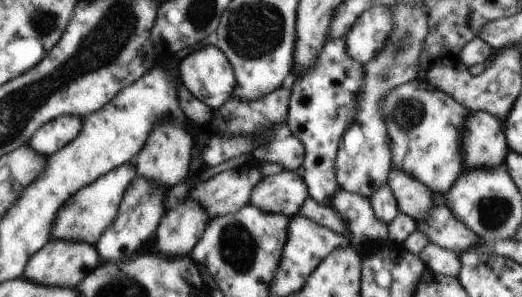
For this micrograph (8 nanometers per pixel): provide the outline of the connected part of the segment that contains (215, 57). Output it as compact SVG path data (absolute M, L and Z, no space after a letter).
M215 44L203 45L179 62L181 82L191 95L213 111L233 96L235 73L225 53Z

